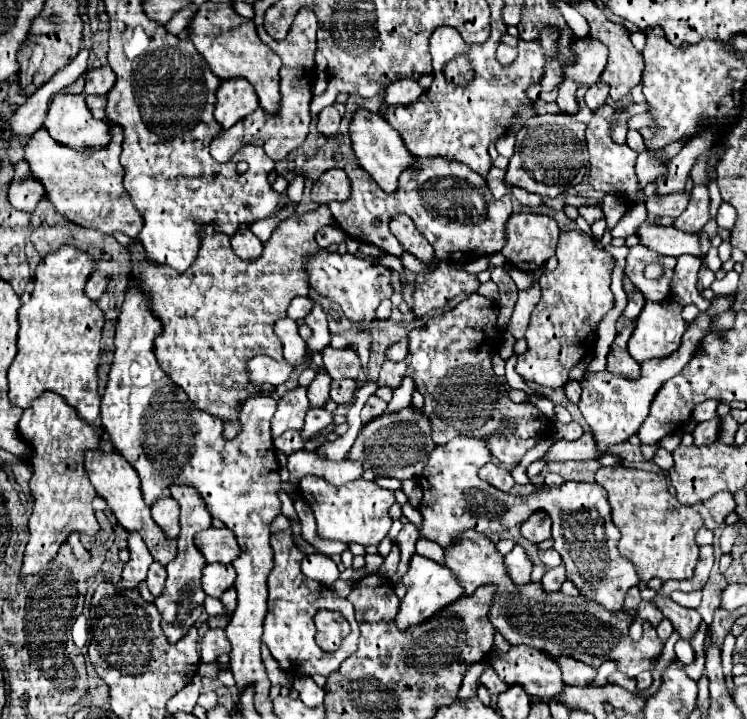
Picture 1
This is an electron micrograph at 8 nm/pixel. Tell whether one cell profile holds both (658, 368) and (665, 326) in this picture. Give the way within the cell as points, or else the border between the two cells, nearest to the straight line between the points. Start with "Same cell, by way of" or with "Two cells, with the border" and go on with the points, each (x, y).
Two cells, with the border (641, 363), (649, 359), (667, 358), (675, 354), (676, 350), (679, 350), (682, 345), (682, 338), (687, 330), (687, 323)

